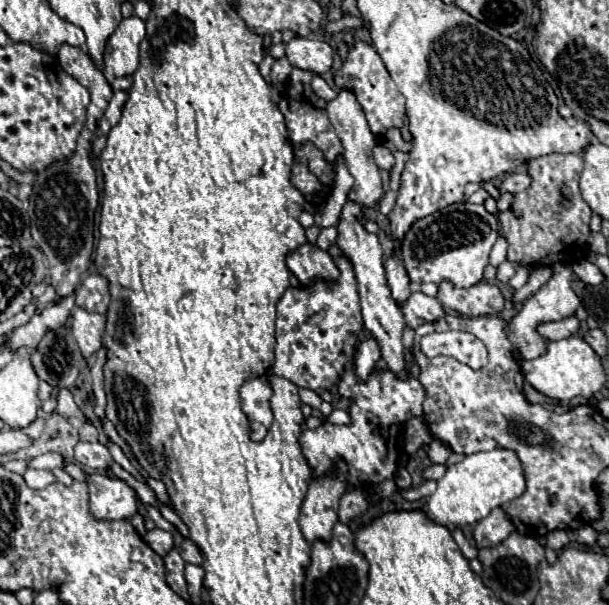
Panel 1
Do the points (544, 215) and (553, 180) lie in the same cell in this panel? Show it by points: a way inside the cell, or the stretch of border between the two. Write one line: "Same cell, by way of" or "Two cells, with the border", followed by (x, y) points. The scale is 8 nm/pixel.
Same cell, by way of (554, 198)

